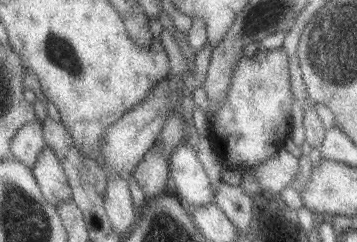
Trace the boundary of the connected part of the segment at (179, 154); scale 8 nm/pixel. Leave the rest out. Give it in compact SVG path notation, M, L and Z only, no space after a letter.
M186 138L174 147L167 162L169 189L181 205L197 207L213 203L208 178Z

